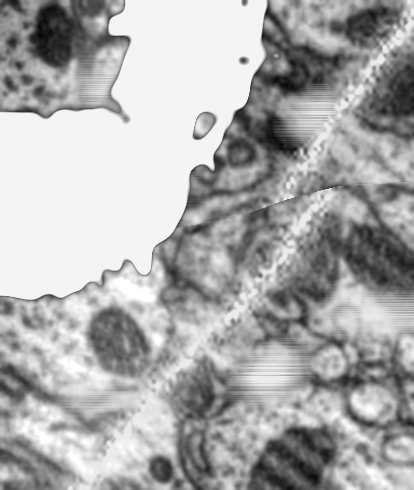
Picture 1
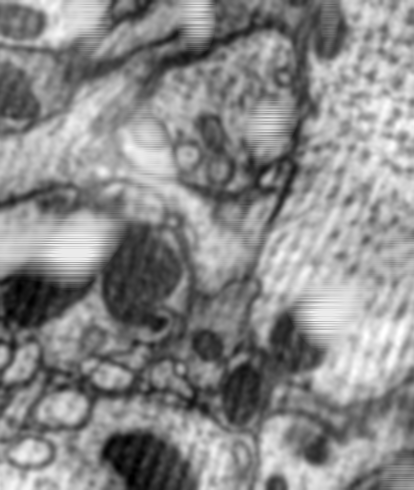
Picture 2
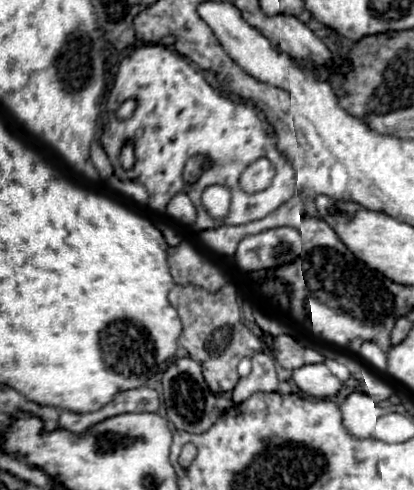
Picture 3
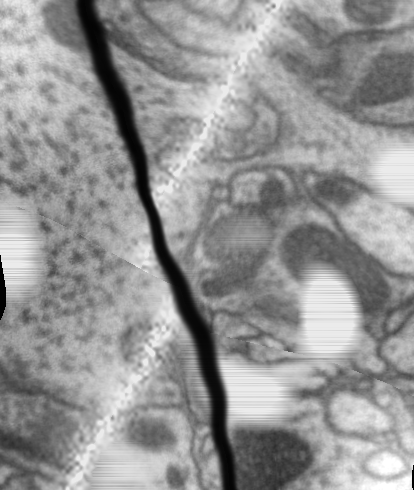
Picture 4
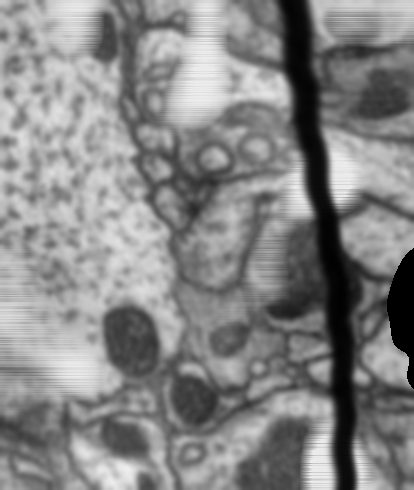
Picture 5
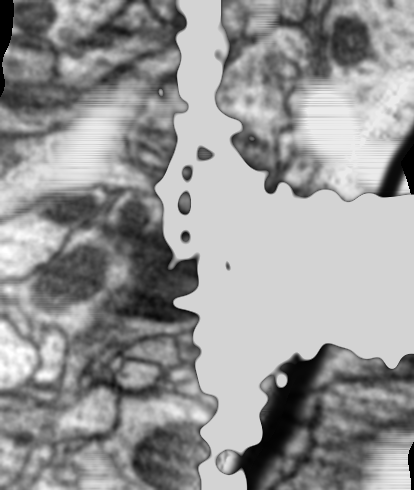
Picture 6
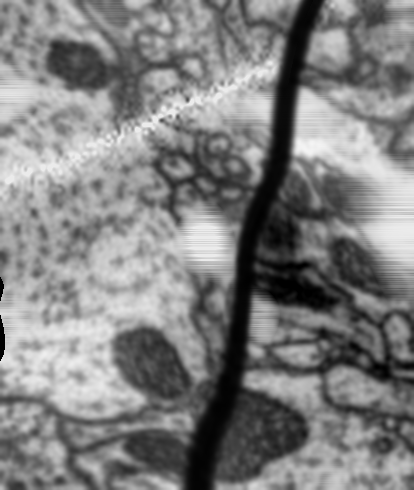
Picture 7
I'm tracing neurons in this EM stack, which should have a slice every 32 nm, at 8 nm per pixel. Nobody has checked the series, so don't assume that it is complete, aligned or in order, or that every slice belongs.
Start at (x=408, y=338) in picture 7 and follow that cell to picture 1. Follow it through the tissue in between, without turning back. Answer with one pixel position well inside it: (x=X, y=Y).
(x=412, y=355)

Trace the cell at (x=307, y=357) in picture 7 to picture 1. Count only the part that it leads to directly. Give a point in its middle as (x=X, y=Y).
(x=329, y=364)

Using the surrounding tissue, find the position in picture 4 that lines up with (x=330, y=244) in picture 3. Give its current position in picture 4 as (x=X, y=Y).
(x=320, y=224)

